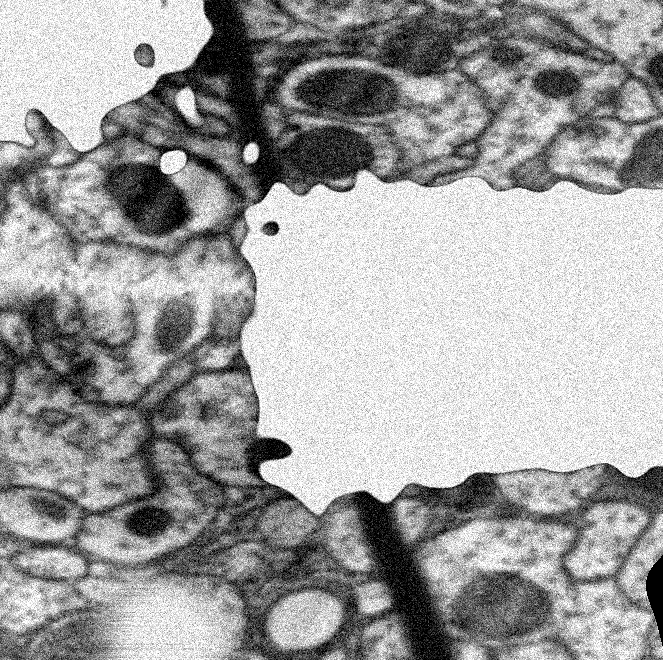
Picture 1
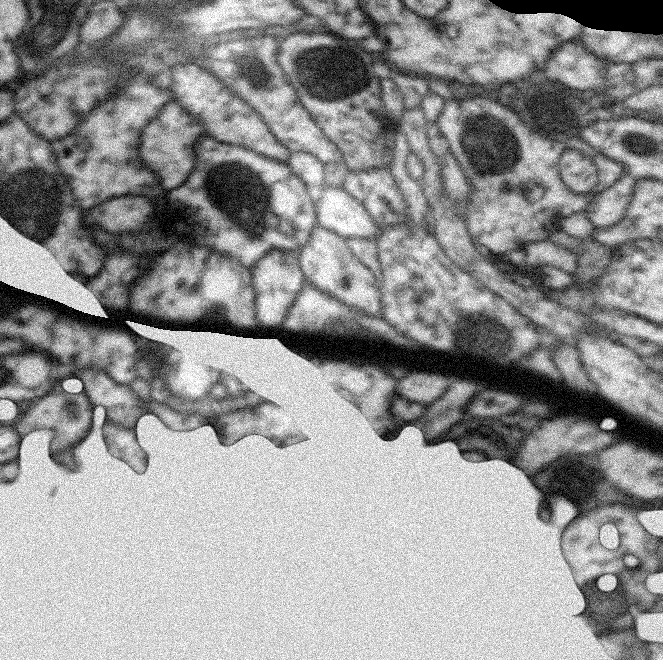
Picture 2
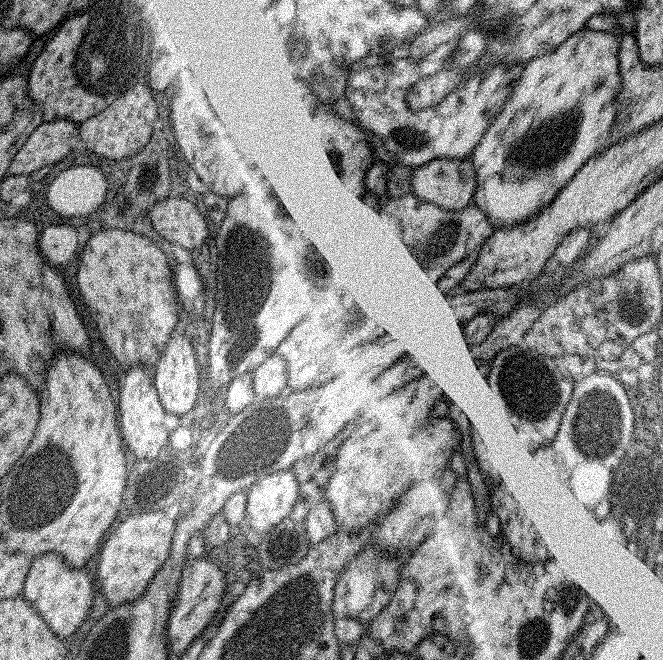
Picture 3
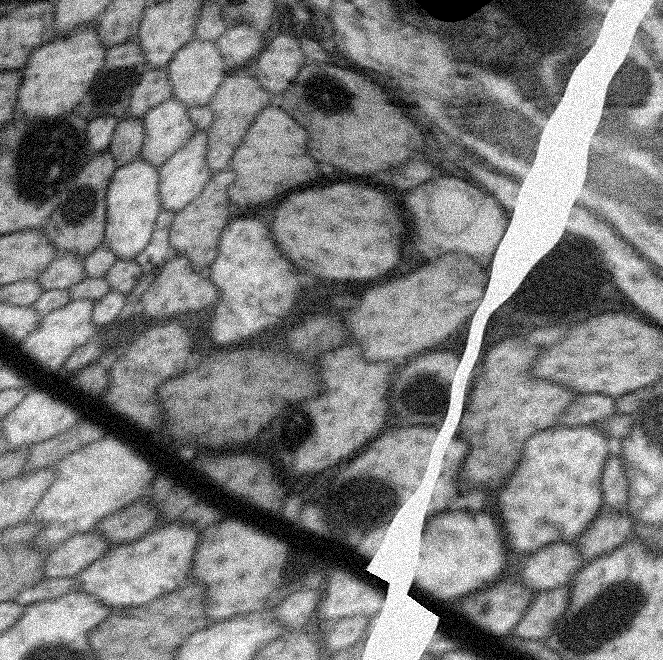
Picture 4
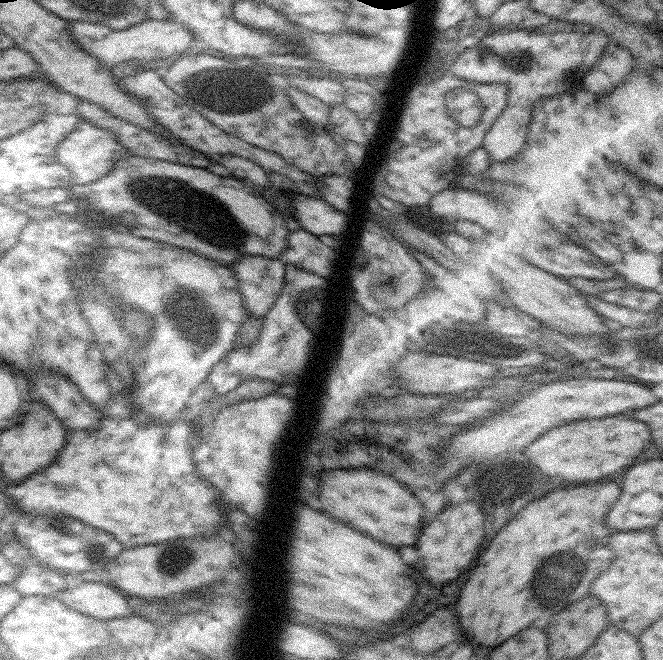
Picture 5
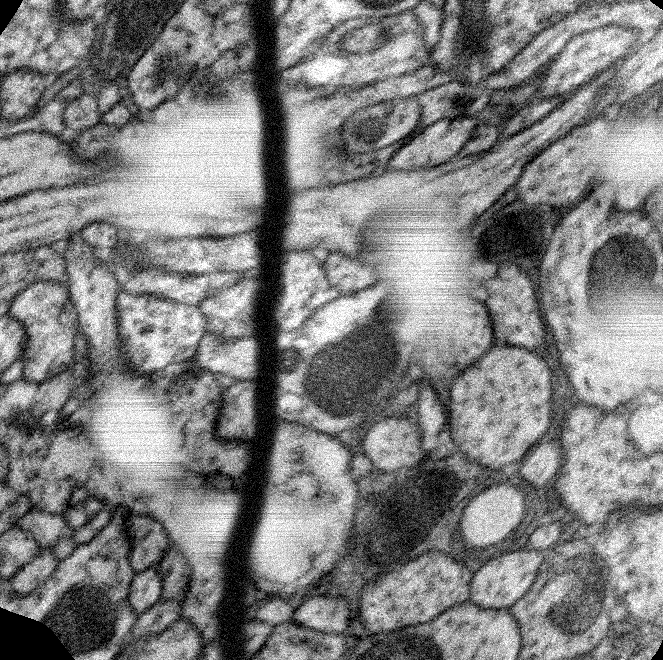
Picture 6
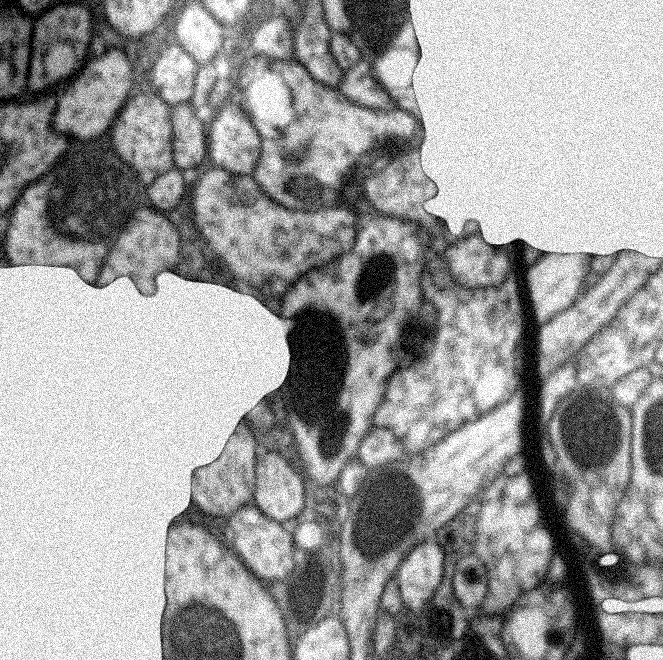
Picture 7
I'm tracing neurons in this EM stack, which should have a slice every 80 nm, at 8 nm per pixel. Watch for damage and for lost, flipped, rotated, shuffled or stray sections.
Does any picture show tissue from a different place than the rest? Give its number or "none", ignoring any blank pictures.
4

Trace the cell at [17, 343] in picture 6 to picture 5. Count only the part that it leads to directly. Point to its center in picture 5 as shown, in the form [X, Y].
[19, 165]

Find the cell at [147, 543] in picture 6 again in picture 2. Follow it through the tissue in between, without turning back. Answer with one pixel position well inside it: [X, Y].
[59, 421]

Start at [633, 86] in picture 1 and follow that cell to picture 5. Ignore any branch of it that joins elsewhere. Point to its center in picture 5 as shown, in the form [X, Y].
[617, 63]

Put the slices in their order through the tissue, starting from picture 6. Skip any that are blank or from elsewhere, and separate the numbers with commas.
6, 7, 3, 1, 5, 2

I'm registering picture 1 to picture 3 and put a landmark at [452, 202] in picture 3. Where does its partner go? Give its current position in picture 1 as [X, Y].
[230, 265]

